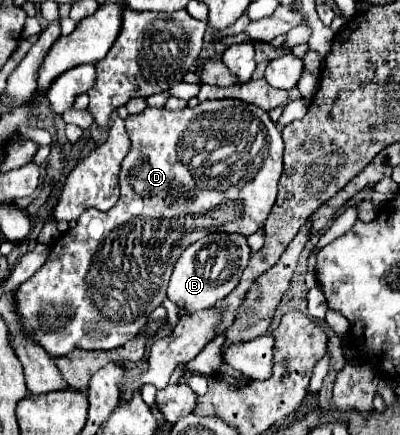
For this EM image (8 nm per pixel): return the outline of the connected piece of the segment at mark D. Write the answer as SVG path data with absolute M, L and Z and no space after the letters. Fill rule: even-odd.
M224 98L224 100L204 100L194 108L184 108L184 110L174 110L174 112L166 110L166 108L146 108L140 114L126 118L126 132L130 138L130 152L126 154L126 158L122 160L122 166L120 166L120 190L122 190L120 202L114 208L110 208L108 212L100 212L94 208L84 210L84 214L76 222L76 226L66 230L54 242L44 266L16 290L16 306L18 306L18 312L24 316L26 330L34 332L36 342L52 356L64 356L74 348L114 350L114 348L120 348L122 344L126 344L130 338L138 336L146 328L152 310L162 306L162 302L168 298L166 286L172 276L172 268L188 244L208 236L210 232L238 232L238 234L250 236L250 234L262 230L268 214L270 214L270 208L276 202L278 180L282 174L284 142L282 142L282 134L280 134L278 126L270 120L268 112L258 106L246 104L242 100ZM222 136L244 136L244 140L240 140L240 144L238 144L238 140L224 140Z

